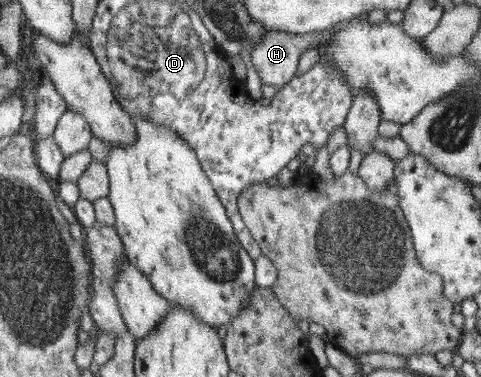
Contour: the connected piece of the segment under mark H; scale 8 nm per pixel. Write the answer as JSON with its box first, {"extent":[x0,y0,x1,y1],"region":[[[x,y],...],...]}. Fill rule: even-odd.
{"extent":[250,31,329,89],"region":[[[286,31],[265,33],[250,50],[251,62],[262,84],[282,89],[296,77],[299,56],[327,36],[329,32],[319,34],[319,31],[299,35]]]}

